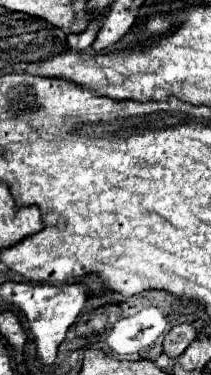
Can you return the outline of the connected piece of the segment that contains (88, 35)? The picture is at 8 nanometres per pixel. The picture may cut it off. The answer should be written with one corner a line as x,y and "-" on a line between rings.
100,18
96,20
96,24
92,24
92,28
84,30
82,34
78,34
78,36
68,36
68,38
66,38
66,40
68,40
68,48
78,50
78,52
90,48
92,42
94,42
94,36
98,34
98,28
100,28

